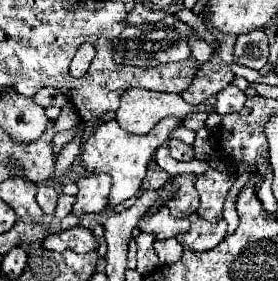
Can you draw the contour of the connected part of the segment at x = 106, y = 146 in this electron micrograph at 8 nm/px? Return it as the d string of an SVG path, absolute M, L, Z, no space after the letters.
M164 118L164 120L160 120L152 128L150 134L138 136L138 134L130 134L130 132L122 130L116 120L110 120L110 122L102 122L94 130L94 134L88 136L88 140L84 144L82 160L84 160L84 166L90 172L106 172L106 174L112 176L112 190L110 190L110 200L108 200L110 206L116 206L116 204L136 196L136 192L140 190L140 184L142 184L144 176L146 176L146 166L148 166L150 158L154 156L156 148L168 138L168 134L178 124L182 124L182 120L178 120L178 118Z

